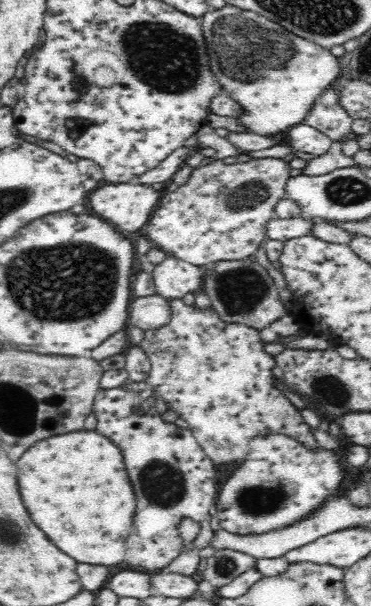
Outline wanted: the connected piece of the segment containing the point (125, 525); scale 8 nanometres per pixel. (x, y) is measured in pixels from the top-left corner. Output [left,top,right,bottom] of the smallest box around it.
[19,430,135,566]

